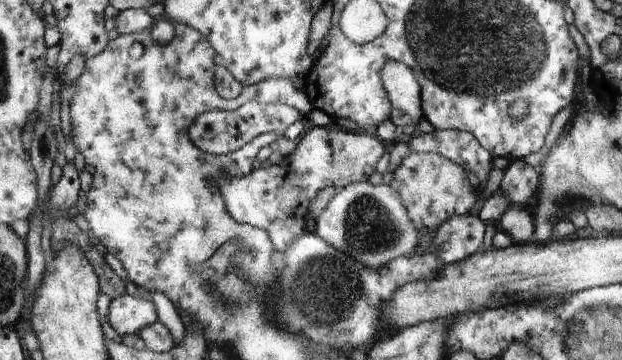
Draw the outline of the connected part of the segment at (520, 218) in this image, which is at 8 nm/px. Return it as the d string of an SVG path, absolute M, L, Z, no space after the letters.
M510 205L499 218L498 227L508 233L514 244L524 244L533 239L536 225L524 208Z

